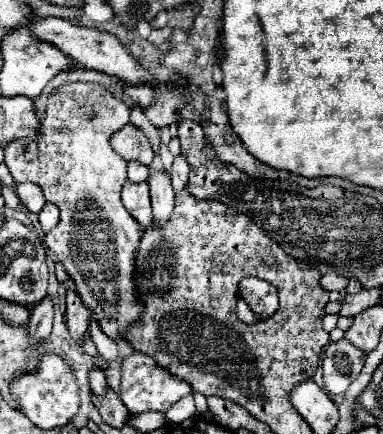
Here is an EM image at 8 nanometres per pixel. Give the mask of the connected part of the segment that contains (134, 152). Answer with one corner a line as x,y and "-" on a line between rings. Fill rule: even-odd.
127,123
123,127
123,131
127,131
127,135
113,135
111,137
113,151
119,153
125,161
139,161
143,165
151,165
155,155
151,151
147,137
141,133
141,129

